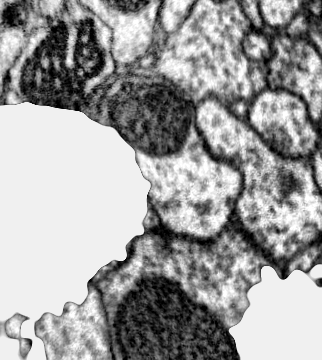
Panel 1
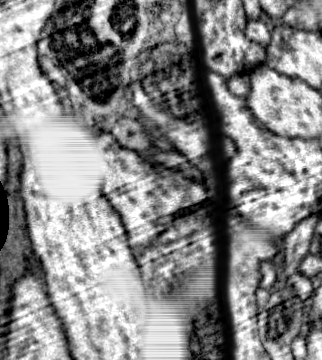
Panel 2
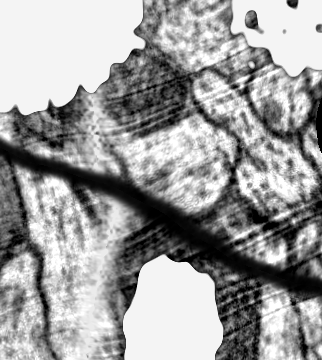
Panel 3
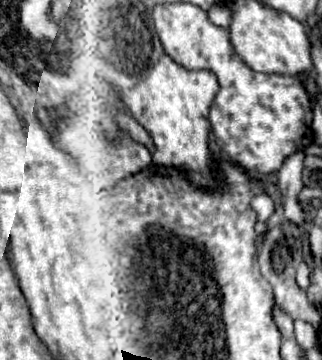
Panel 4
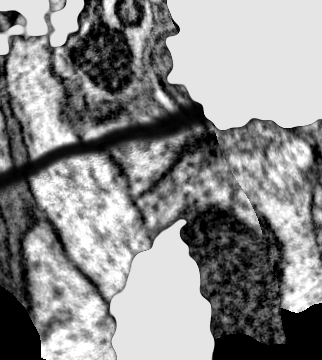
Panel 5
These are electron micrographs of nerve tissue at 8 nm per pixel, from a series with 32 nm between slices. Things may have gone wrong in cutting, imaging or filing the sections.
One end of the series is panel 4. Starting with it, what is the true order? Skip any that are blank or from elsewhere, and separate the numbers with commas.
4, 2, 5, 3, 1

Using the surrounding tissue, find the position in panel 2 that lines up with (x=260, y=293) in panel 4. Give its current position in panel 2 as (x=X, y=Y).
(x=257, y=356)

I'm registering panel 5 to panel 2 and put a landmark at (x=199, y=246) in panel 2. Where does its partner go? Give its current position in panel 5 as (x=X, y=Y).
(x=205, y=189)

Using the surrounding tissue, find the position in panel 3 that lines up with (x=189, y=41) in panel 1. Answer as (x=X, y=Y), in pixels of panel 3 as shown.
(x=190, y=24)

